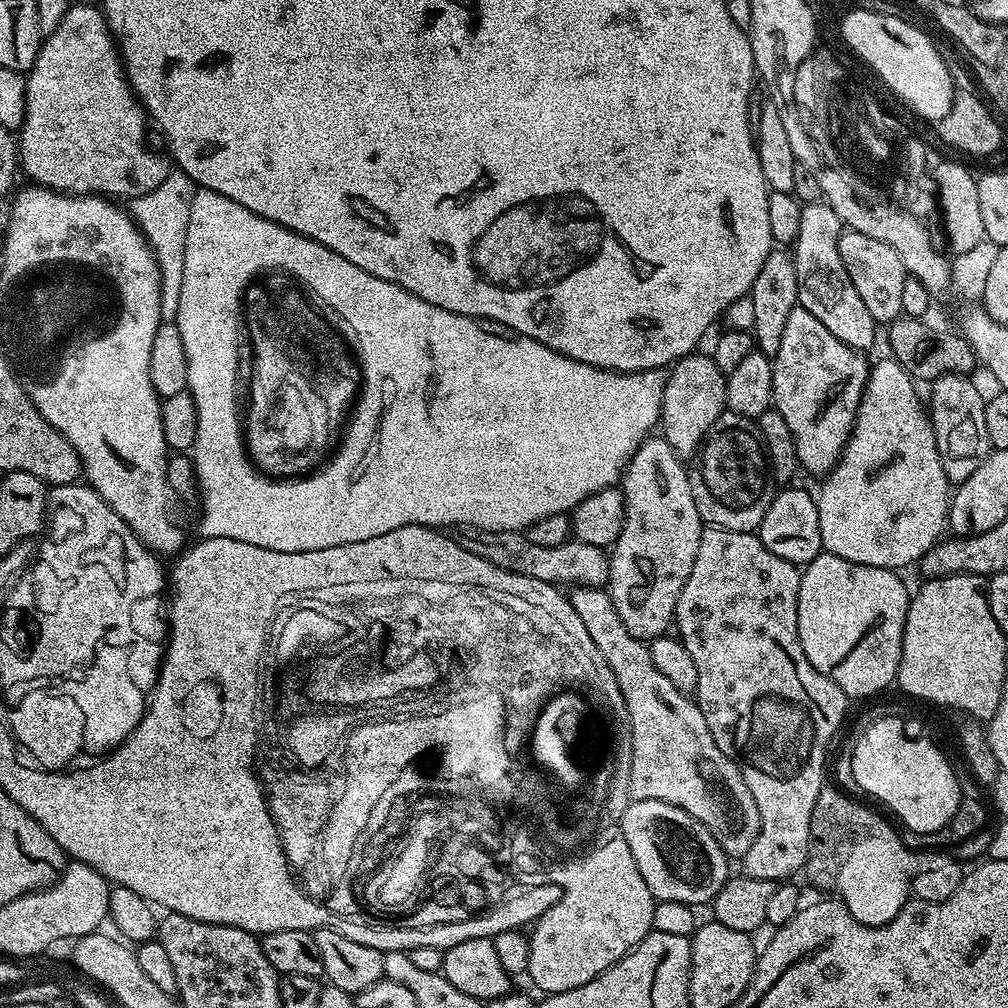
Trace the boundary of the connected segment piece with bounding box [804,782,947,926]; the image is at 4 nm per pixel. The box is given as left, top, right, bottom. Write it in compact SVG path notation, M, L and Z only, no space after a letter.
M826 782L819 791L818 801L811 812L808 856L804 875L818 888L835 894L851 916L863 925L886 925L904 908L911 895L913 879L918 873L933 866L937 869L947 855L940 850L910 849L902 842L899 831L872 809L838 792L831 783Z

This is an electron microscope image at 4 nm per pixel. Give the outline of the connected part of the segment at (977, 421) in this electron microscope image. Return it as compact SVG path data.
M945 374L931 381L932 404L930 400L930 415L932 418L932 429L934 430L934 442L938 446L938 458L942 458L942 470L946 470L946 478L953 485L961 484L982 462L988 457L990 445L986 434L986 400L974 385L968 381L969 377L964 374Z

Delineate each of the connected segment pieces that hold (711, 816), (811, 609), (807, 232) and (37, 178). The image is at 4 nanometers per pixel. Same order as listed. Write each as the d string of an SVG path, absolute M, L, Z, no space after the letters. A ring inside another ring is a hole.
M576 586L571 589L570 599L574 606L574 614L578 614L578 618L582 618L582 626L586 626L586 634L590 634L590 638L594 641L594 646L598 646L602 658L606 658L610 670L614 672L614 678L618 680L618 690L622 692L622 698L626 704L630 751L632 754L630 770L626 774L628 778L629 801L657 800L658 802L666 802L670 806L678 806L682 810L686 810L686 814L690 814L690 818L702 822L702 826L706 826L706 830L710 830L714 842L718 842L718 846L723 850L725 856L729 858L735 858L735 856L736 858L742 858L746 854L746 850L750 850L750 846L754 846L754 838L758 838L760 819L758 818L758 806L754 806L754 794L750 794L750 790L742 778L739 763L733 760L732 757L722 754L722 750L718 750L718 746L714 742L714 734L710 734L710 726L706 726L706 718L695 699L689 693L678 690L664 674L659 673L658 669L652 664L648 644L645 641L634 638L630 634L630 630L626 630L626 626L622 626L622 618L618 618L618 614L614 610L614 602L604 588L582 588Z
M821 551L820 555L815 556L809 564L803 565L800 573L800 589L798 590L798 638L802 642L802 650L806 654L810 666L814 666L814 670L826 674L826 678L830 678L830 682L837 684L849 698L872 696L875 692L882 691L891 680L893 683L897 679L900 670L900 655L904 645L904 627L906 626L910 588L908 592L907 586L896 576L899 575L891 568L862 566L858 562L846 562L846 558L838 558L825 551Z
M817 202L803 205L802 223L794 245L794 259L798 274L798 304L810 314L814 314L814 318L818 318L818 322L822 322L822 326L826 326L826 330L830 330L830 334L838 338L838 342L857 350L865 350L864 348L870 347L875 342L878 325L870 310L866 310L866 302L858 298L858 290L854 290L854 282L850 282L850 274L846 266L842 266L842 254L838 254L841 231L842 225L838 214L834 214L829 204Z
M73 3L66 10L66 18L54 30L54 34L43 37L40 53L34 62L34 66L26 73L26 83L24 85L24 101L26 102L26 114L24 115L24 125L18 129L18 164L24 172L33 180L33 185L42 188L54 188L57 192L71 194L73 196L86 196L89 194L103 194L108 198L120 198L116 196L126 196L133 198L148 195L156 187L161 186L170 171L170 160L167 155L155 156L150 149L144 145L144 120L146 113L136 93L132 90L132 83L128 81L128 74L124 70L124 61L120 59L120 53L116 47L115 39L108 31L108 21L104 19L103 11L92 4Z

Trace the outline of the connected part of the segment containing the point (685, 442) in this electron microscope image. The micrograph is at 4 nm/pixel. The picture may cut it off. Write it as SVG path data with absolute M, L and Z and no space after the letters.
M689 354L677 360L671 365L664 382L658 428L664 441L681 458L692 458L699 453L704 437L726 410L726 386L728 385L726 374L718 370L711 355L700 355Z

